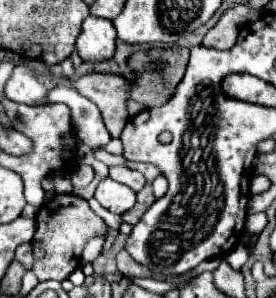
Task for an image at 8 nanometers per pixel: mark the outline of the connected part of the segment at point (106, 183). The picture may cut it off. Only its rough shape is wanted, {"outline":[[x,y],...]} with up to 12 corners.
{"outline":[[112,178],[98,184],[94,198],[106,210],[124,214],[136,192]]}

